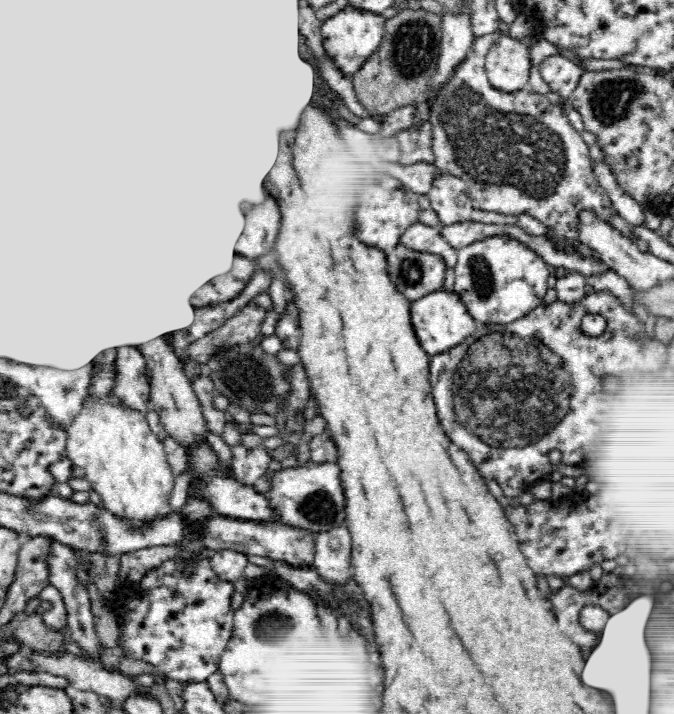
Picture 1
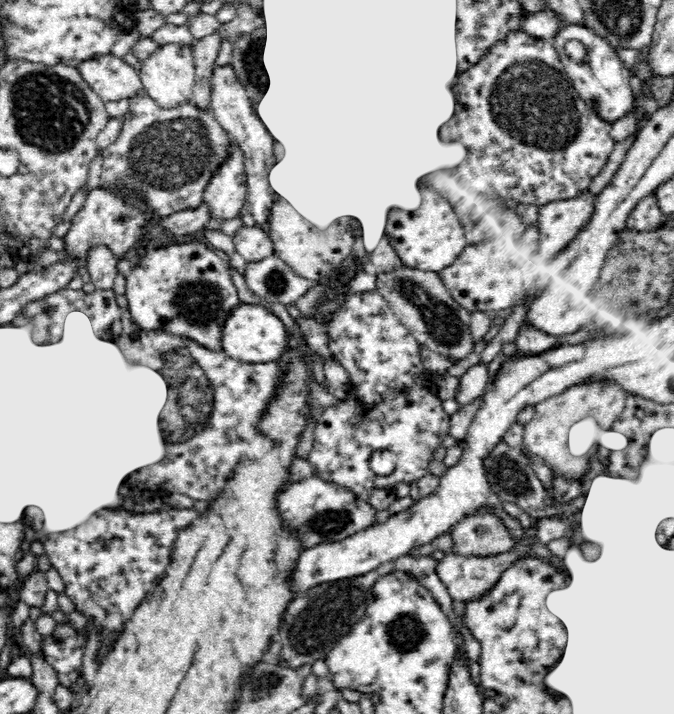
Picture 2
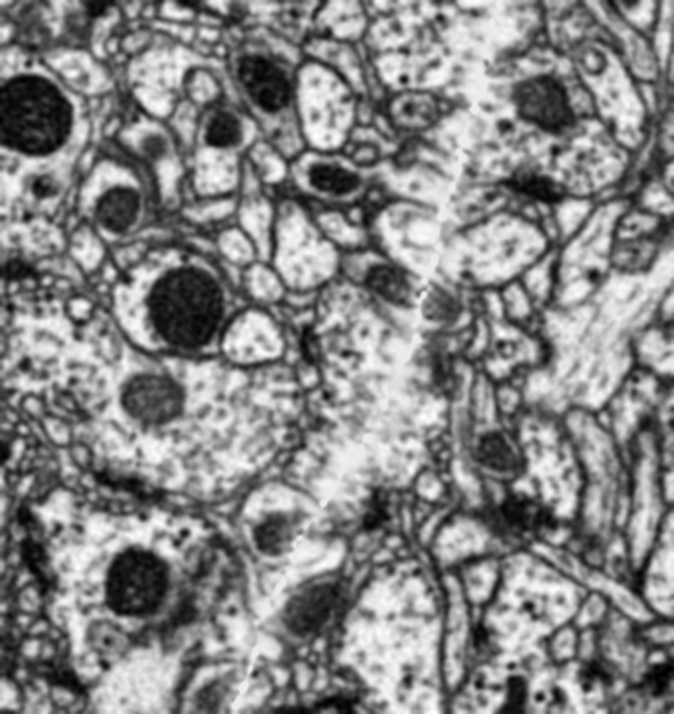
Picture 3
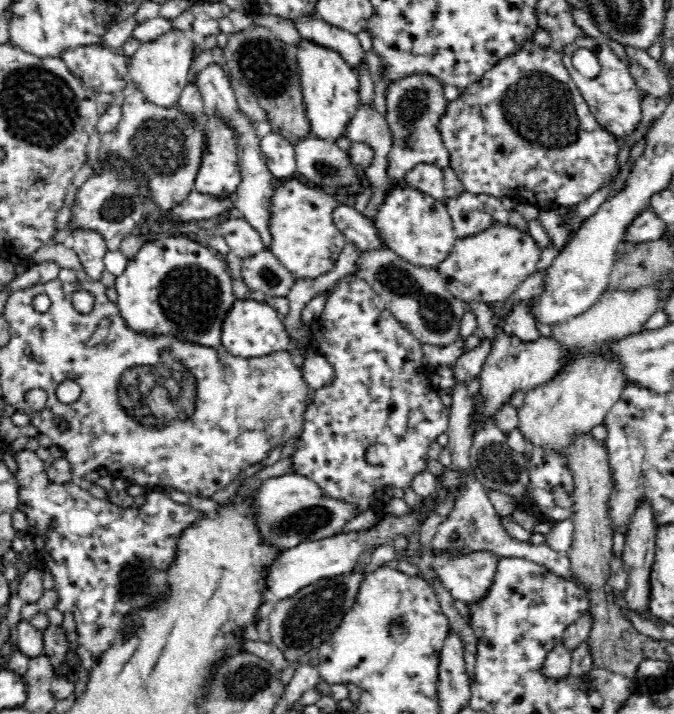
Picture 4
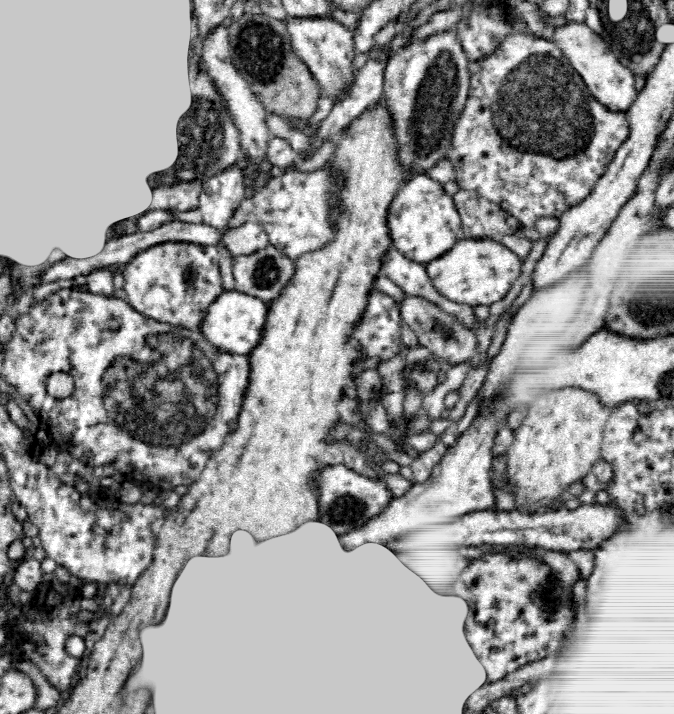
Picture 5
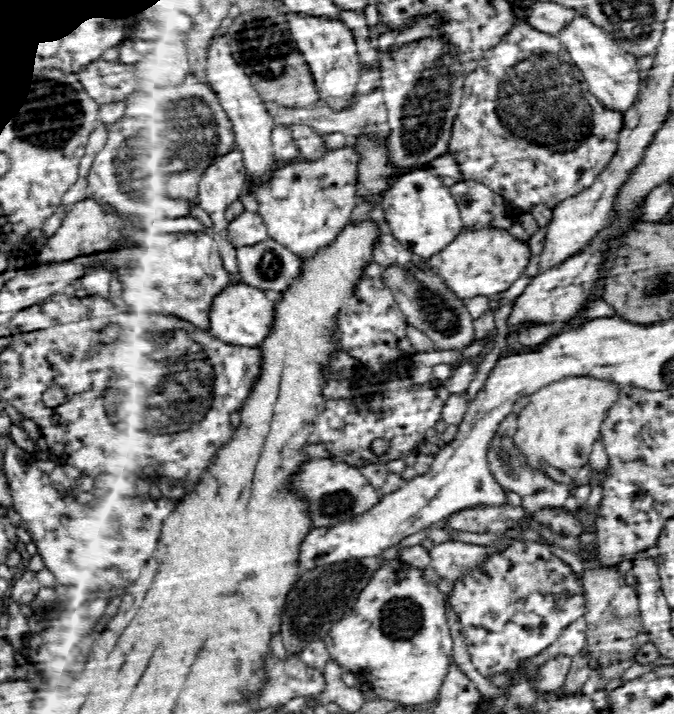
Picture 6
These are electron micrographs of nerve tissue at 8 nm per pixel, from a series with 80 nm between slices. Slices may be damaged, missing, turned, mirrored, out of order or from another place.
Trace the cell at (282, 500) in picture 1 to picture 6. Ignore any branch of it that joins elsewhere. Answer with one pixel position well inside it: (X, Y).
(338, 492)

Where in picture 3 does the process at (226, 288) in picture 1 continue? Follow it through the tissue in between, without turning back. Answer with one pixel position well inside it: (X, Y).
(493, 254)

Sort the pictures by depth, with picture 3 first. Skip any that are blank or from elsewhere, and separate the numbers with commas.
3, 4, 2, 6, 5, 1

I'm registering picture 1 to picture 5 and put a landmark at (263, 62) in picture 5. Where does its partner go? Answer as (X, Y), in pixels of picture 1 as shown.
(410, 62)

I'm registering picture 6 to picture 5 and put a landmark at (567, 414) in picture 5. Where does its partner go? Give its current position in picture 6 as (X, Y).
(569, 405)

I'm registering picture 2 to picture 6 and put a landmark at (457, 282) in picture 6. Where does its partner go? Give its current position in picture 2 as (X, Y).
(462, 297)

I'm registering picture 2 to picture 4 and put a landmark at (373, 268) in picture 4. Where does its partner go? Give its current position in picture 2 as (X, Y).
(380, 274)

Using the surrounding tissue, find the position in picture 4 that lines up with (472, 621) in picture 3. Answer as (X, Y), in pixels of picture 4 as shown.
(469, 628)

